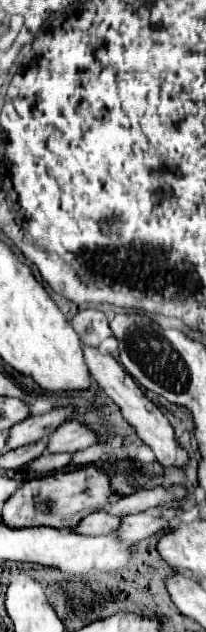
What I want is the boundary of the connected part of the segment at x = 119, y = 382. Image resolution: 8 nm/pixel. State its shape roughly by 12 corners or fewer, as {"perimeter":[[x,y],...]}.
{"perimeter":[[83,348],[97,386],[165,466],[185,466],[169,420],[111,354]]}

